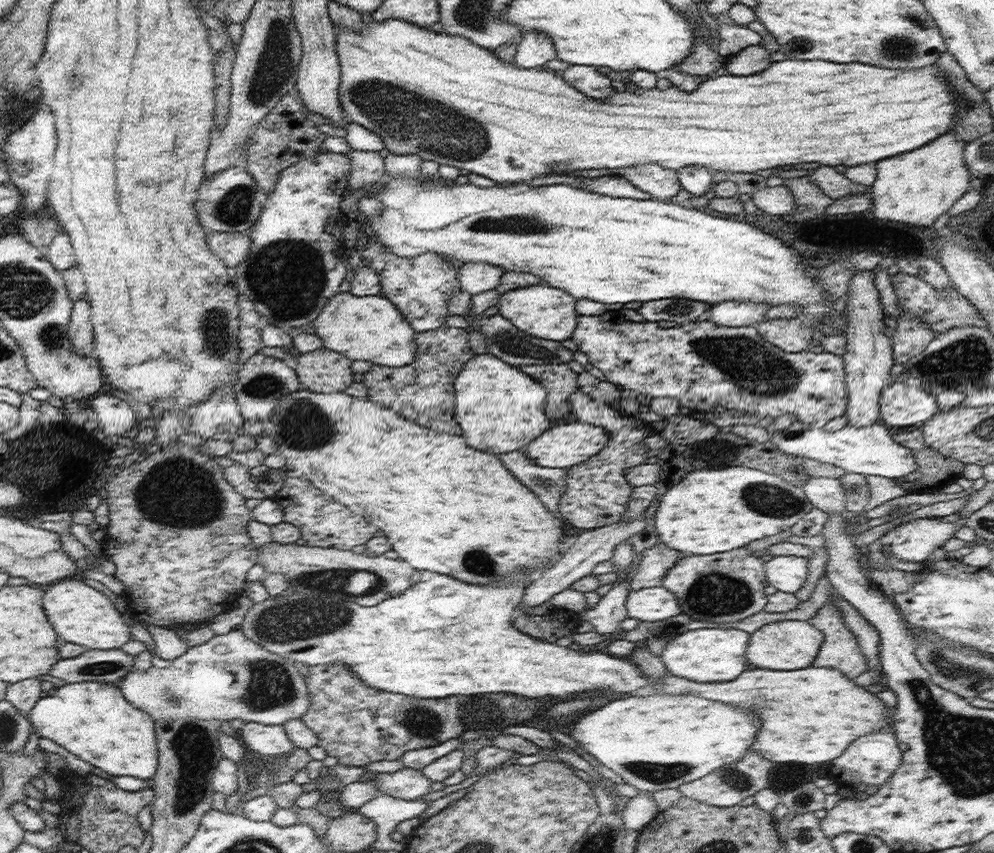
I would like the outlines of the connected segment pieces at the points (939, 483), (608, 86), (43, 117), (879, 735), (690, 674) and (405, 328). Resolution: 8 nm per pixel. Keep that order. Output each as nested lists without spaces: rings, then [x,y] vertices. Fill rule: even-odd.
[[[920,428],[894,429],[893,436],[894,441],[909,448],[918,463],[912,474],[894,479],[910,493],[937,492],[963,476],[965,465],[930,448]]]
[[[570,65],[561,74],[564,74],[564,80],[570,86],[576,86],[582,94],[590,98],[608,98],[614,90],[612,84],[615,82],[588,65]]]
[[[40,100],[34,114],[23,124],[22,128],[12,131],[6,138],[2,155],[5,156],[9,180],[16,189],[25,194],[22,207],[36,214],[42,210],[46,202],[46,192],[50,172],[53,169],[54,153],[56,152],[55,115],[44,100]]]
[[[890,725],[890,728],[882,728],[878,732],[872,732],[872,734],[866,734],[858,740],[854,740],[842,756],[830,761],[832,776],[838,776],[842,782],[878,786],[880,788],[889,779],[889,776],[894,774],[897,766],[900,766],[902,762],[902,750],[898,748],[898,740],[894,736],[892,726]]]
[[[699,628],[671,640],[661,652],[669,674],[701,683],[728,682],[738,678],[746,668],[746,650],[751,634],[736,628]]]
[[[336,294],[311,324],[328,350],[345,354],[352,360],[365,360],[387,368],[410,364],[416,356],[415,330],[387,297]]]

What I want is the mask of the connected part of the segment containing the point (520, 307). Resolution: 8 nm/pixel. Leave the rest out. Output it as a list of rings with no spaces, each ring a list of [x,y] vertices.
[[[528,286],[528,288],[516,288],[499,298],[499,313],[504,315],[516,328],[522,332],[537,336],[538,338],[550,339],[562,342],[571,338],[577,327],[576,300],[562,290],[556,290],[552,286]]]

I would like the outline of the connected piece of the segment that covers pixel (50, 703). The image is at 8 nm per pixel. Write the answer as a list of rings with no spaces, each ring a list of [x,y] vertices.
[[[96,681],[65,684],[58,687],[54,696],[42,697],[30,711],[29,720],[42,738],[50,738],[84,762],[102,768],[112,776],[135,776],[147,780],[156,774],[157,742],[154,738],[154,720],[148,718],[148,714],[132,708],[130,702],[124,700],[118,684]]]

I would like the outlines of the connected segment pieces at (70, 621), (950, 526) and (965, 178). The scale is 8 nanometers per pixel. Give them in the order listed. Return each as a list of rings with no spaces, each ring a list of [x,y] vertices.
[[[70,578],[51,584],[43,594],[44,610],[58,636],[87,649],[110,650],[121,648],[132,636],[121,614],[110,598],[96,588],[85,584],[81,578]]]
[[[938,516],[932,518],[918,518],[899,525],[880,538],[881,548],[893,554],[894,557],[908,562],[924,562],[938,546],[955,538],[955,533],[966,526],[966,522],[943,522]]]
[[[946,132],[920,150],[875,163],[877,177],[870,187],[874,216],[912,226],[930,226],[966,194],[971,185],[973,174],[965,165],[965,146],[966,143],[957,134]]]

